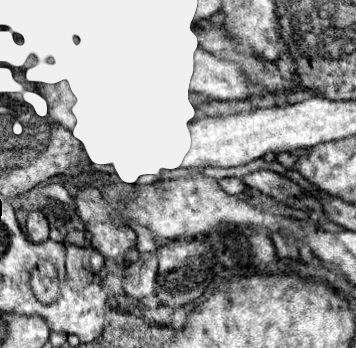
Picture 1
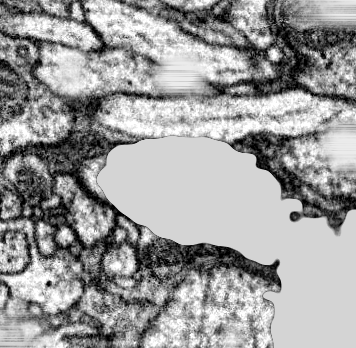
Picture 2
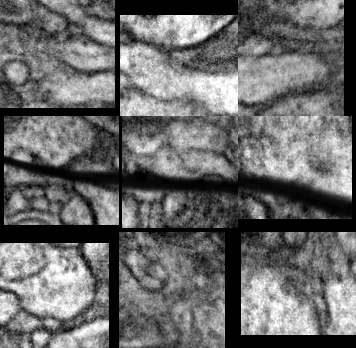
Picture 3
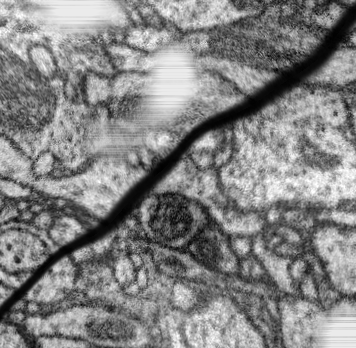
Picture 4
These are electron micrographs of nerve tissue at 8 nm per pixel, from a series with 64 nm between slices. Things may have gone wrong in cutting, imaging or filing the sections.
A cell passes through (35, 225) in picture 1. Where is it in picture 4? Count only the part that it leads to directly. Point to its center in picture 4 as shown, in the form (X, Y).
(9, 213)

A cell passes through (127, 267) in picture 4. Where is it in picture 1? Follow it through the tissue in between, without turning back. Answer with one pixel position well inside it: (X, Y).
(138, 280)

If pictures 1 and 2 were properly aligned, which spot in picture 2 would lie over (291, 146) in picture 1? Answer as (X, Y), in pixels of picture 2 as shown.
(273, 135)

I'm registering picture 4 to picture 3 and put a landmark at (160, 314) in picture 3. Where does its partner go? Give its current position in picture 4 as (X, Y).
(134, 317)

